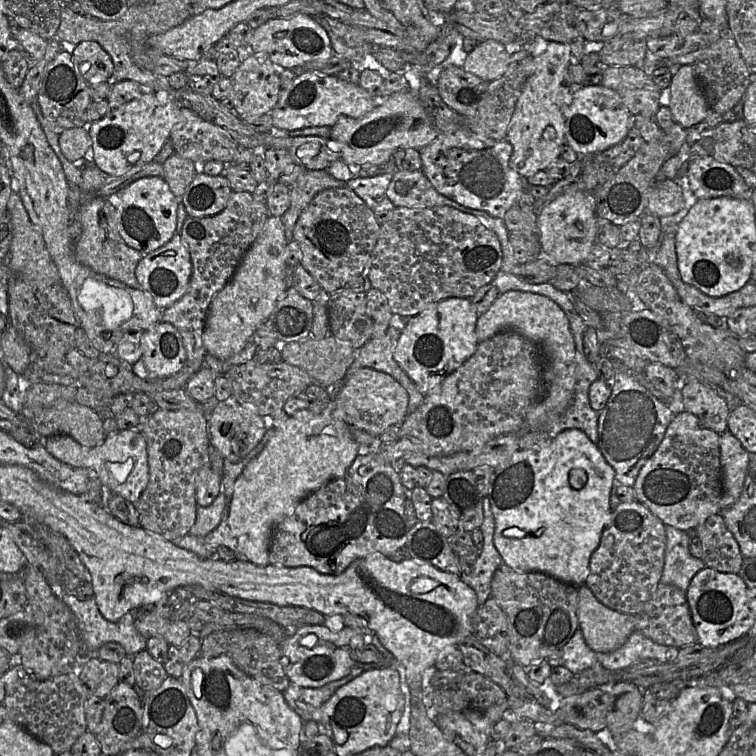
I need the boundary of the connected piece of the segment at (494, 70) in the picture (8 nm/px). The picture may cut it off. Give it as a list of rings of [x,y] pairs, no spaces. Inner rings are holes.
[[[481,41],[472,54],[465,56],[464,68],[479,82],[491,82],[502,75],[511,52],[494,41]]]

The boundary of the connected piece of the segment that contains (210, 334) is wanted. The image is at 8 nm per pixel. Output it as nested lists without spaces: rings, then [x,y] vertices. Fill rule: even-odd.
[[[269,215],[237,264],[233,276],[210,304],[203,332],[203,345],[207,354],[220,360],[237,354],[275,310],[287,289],[284,243],[281,216]]]

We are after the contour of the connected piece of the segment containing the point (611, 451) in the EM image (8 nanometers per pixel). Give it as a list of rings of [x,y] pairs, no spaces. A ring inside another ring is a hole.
[[[616,370],[613,380],[611,395],[598,413],[597,446],[615,470],[615,483],[633,487],[641,468],[661,444],[677,409],[656,398],[633,375]]]

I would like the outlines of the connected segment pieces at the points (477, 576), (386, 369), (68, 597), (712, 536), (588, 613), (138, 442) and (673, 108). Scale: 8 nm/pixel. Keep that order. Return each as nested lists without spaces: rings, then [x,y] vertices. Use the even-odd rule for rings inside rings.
[[[482,497],[483,523],[480,529],[483,534],[483,547],[478,559],[473,564],[473,570],[468,575],[461,575],[461,580],[471,587],[477,596],[479,606],[482,606],[492,592],[492,578],[502,565],[502,558],[494,545],[495,519],[491,509],[490,498]]]
[[[389,327],[383,336],[370,339],[357,351],[346,376],[352,376],[361,368],[372,368],[391,375],[408,394],[408,414],[410,414],[422,404],[425,396],[419,392],[414,382],[393,358],[400,334],[401,330]]]
[[[64,594],[61,599],[79,625],[82,639],[80,666],[82,661],[94,656],[100,646],[108,642],[119,643],[130,656],[147,649],[147,639],[137,631],[129,614],[117,622],[111,622],[100,613],[94,597],[79,600],[73,594]]]
[[[713,514],[695,528],[703,547],[706,567],[720,572],[739,574],[743,556],[733,534],[727,529],[722,514]]]
[[[585,585],[578,587],[578,617],[585,642],[596,653],[619,648],[635,631],[635,615],[605,606]]]
[[[121,430],[94,448],[80,445],[68,435],[58,434],[42,440],[46,450],[59,461],[74,467],[85,468],[99,477],[111,492],[136,503],[149,481],[147,442],[140,430]]]
[[[691,64],[675,70],[669,86],[669,109],[675,123],[687,129],[705,120],[710,107]]]

